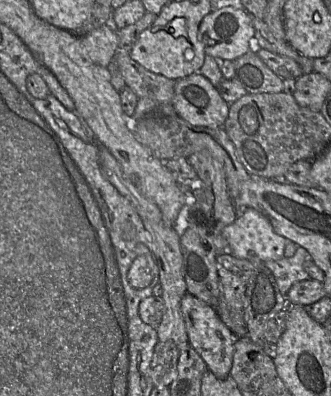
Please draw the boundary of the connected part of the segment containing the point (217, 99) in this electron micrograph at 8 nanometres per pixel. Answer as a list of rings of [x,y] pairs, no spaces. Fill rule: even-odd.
[[[199,73],[176,81],[172,105],[189,124],[208,128],[223,127],[230,106],[210,80]]]

